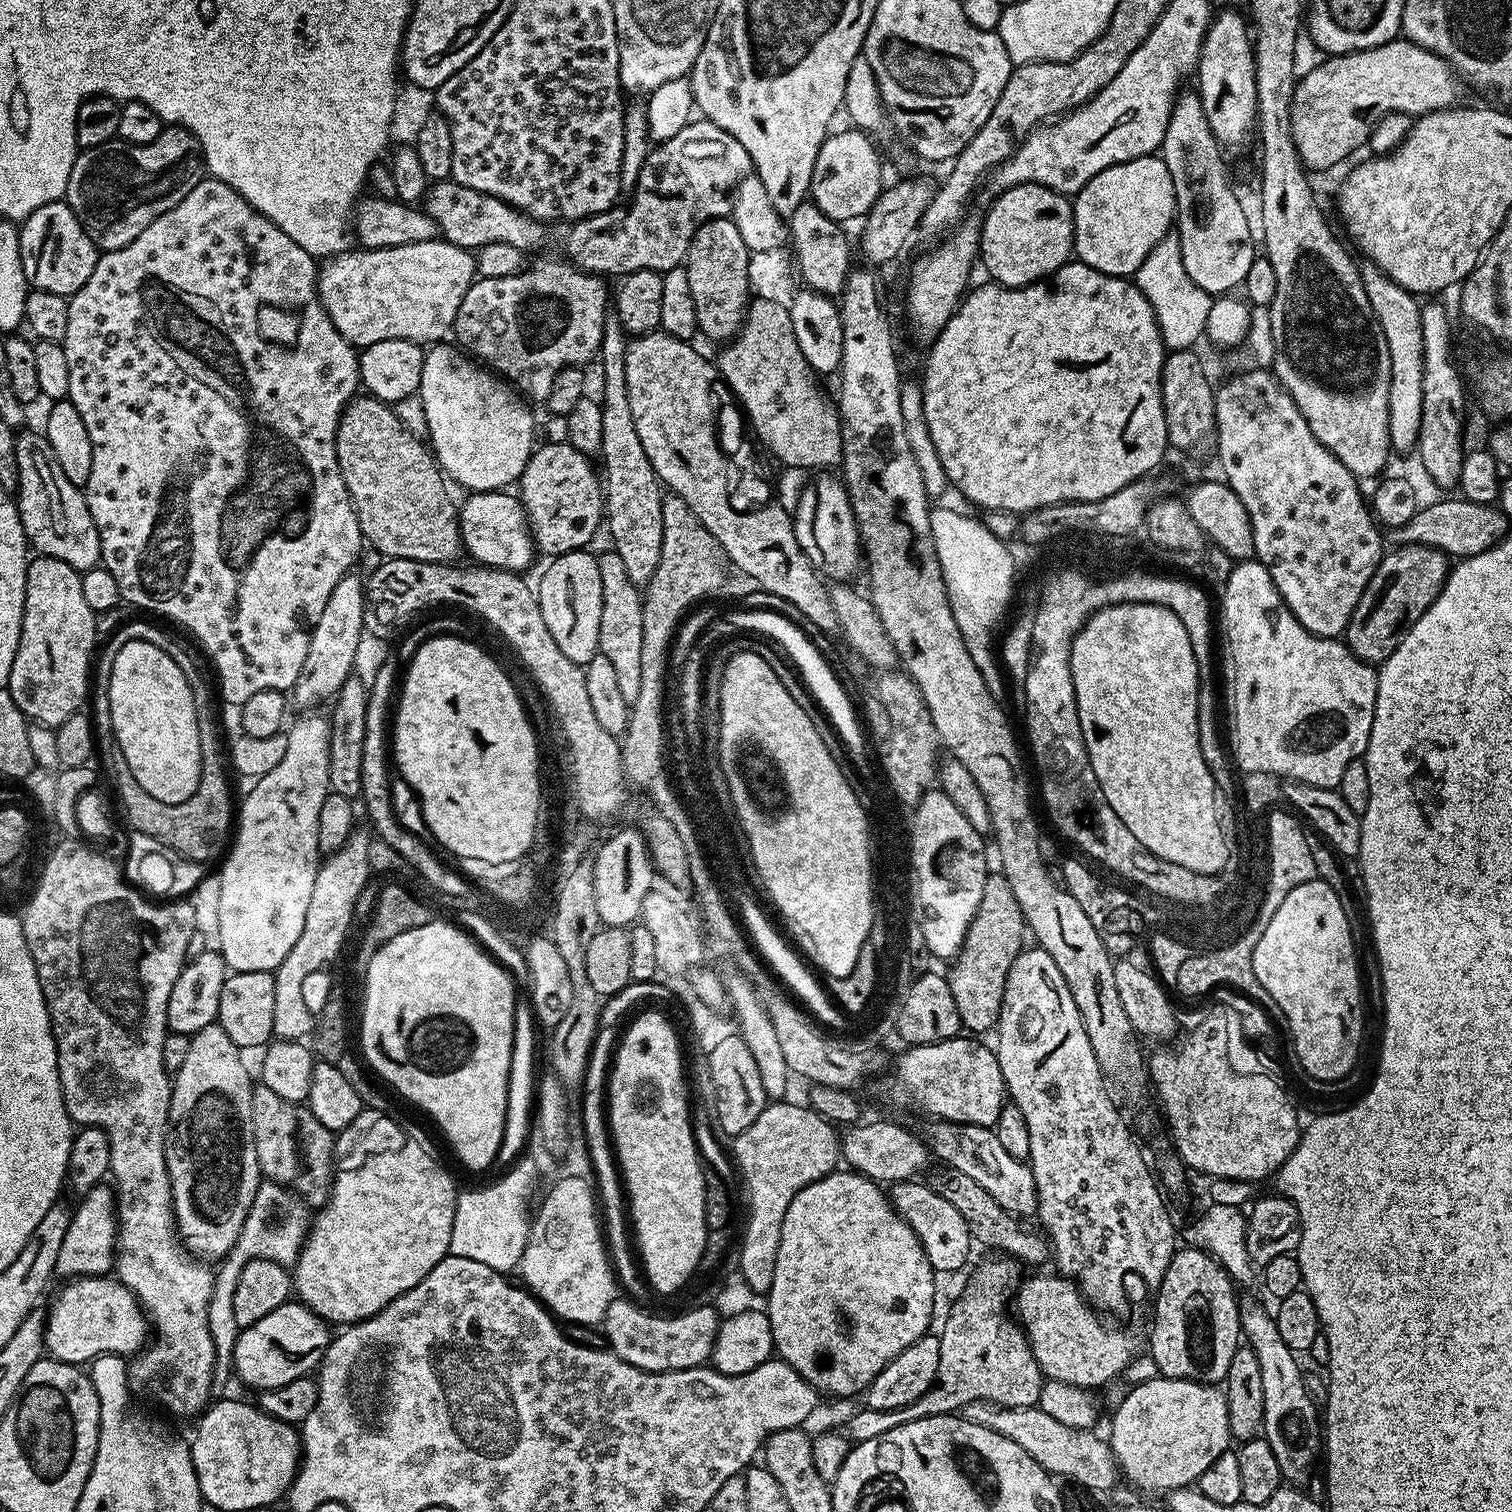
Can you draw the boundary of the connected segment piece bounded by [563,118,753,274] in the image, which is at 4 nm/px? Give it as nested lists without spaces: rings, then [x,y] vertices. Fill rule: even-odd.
[[[703,118],[693,119],[685,128],[678,130],[674,138],[659,141],[651,149],[645,164],[638,174],[637,184],[630,193],[632,201],[623,212],[620,206],[613,206],[607,212],[596,216],[585,216],[582,220],[569,223],[564,232],[564,252],[571,263],[584,272],[627,274],[638,270],[654,270],[661,274],[671,268],[681,267],[688,259],[694,234],[707,220],[719,220],[732,215],[732,193],[740,180],[753,171],[752,159],[738,142],[722,126]]]

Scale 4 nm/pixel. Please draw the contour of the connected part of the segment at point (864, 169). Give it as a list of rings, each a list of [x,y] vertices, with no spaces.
[[[861,130],[852,132],[836,132],[825,136],[822,146],[818,150],[818,158],[814,162],[814,174],[810,189],[810,200],[822,210],[831,220],[845,222],[844,220],[856,220],[867,216],[874,202],[880,196],[882,185],[885,183],[884,176],[880,173],[880,152],[874,143],[872,136]]]

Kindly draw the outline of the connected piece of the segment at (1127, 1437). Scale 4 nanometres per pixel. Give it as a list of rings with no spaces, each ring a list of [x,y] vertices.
[[[1158,1375],[1153,1380],[1142,1380],[1127,1389],[1124,1401],[1112,1416],[1110,1443],[1123,1479],[1129,1480],[1144,1492],[1167,1494],[1175,1488],[1195,1485],[1205,1470],[1223,1452],[1229,1451],[1232,1435],[1226,1410],[1226,1398],[1219,1387],[1202,1384],[1199,1380],[1175,1380]]]

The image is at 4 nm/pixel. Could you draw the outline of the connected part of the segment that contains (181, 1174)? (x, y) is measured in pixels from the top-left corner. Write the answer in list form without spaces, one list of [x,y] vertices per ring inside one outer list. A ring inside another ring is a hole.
[[[219,1023],[206,1026],[191,1037],[191,1041],[186,1062],[182,1062],[174,1074],[172,1105],[168,1115],[170,1131],[164,1149],[172,1187],[172,1214],[176,1217],[176,1231],[193,1257],[213,1262],[219,1256],[227,1257],[236,1245],[236,1239],[245,1231],[251,1203],[262,1181],[250,1114],[254,1080],[248,1077],[248,1068],[240,1057],[243,1056],[242,1050],[234,1046]]]

